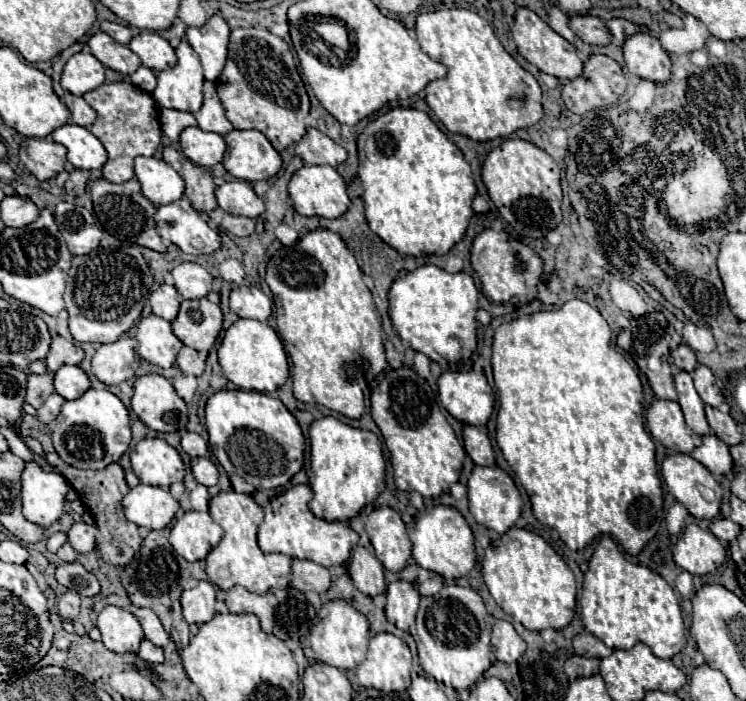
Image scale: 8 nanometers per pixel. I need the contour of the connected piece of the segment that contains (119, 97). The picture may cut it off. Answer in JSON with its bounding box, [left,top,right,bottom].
[84,82,160,182]

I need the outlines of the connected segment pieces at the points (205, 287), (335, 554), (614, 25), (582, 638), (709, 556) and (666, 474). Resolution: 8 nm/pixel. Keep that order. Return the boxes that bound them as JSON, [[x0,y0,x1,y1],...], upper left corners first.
[[172,262,212,298],[258,484,358,568],[606,18,638,46],[574,632,612,658],[674,524,726,576],[662,454,722,520]]

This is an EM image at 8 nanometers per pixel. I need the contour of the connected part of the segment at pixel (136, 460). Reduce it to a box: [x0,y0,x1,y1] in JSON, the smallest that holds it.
[130,438,186,488]

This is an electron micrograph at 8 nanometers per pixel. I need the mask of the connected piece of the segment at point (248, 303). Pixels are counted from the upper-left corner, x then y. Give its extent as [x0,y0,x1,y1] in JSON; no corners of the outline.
[230,286,272,322]

